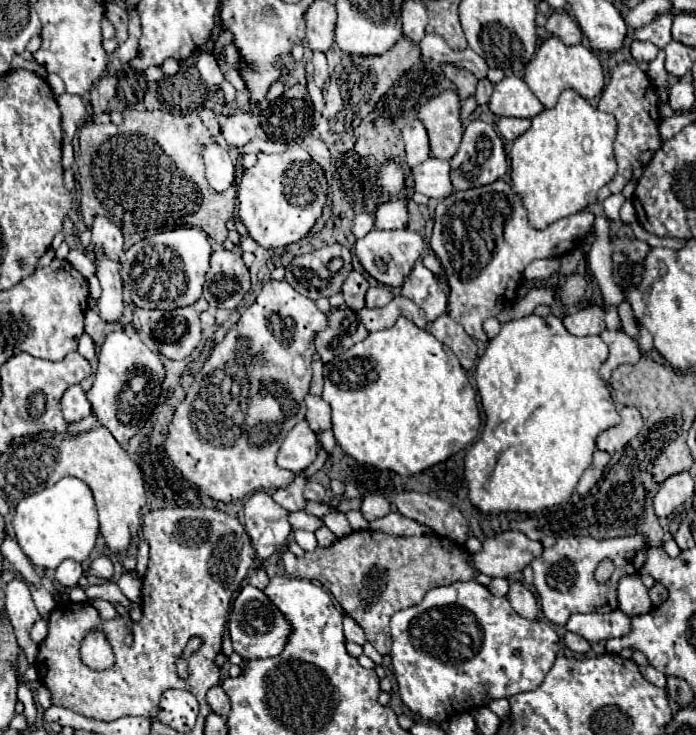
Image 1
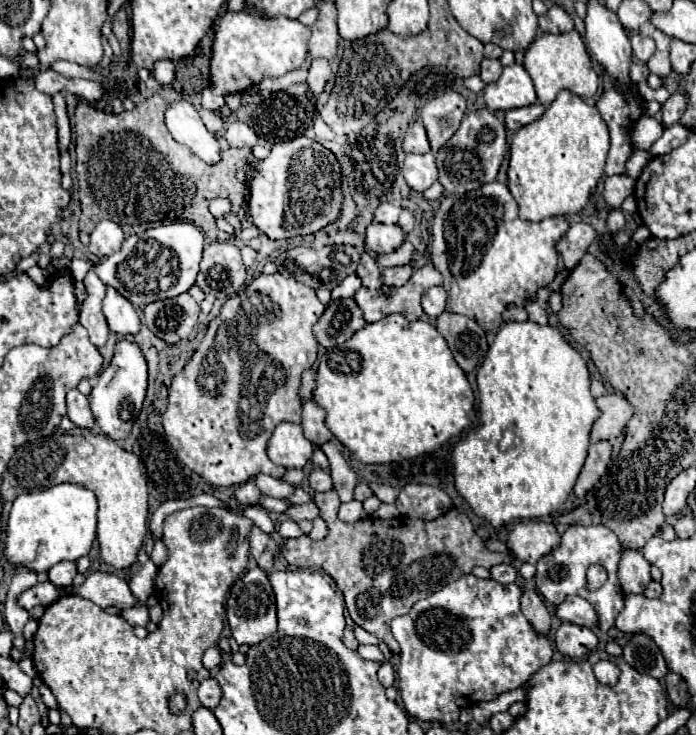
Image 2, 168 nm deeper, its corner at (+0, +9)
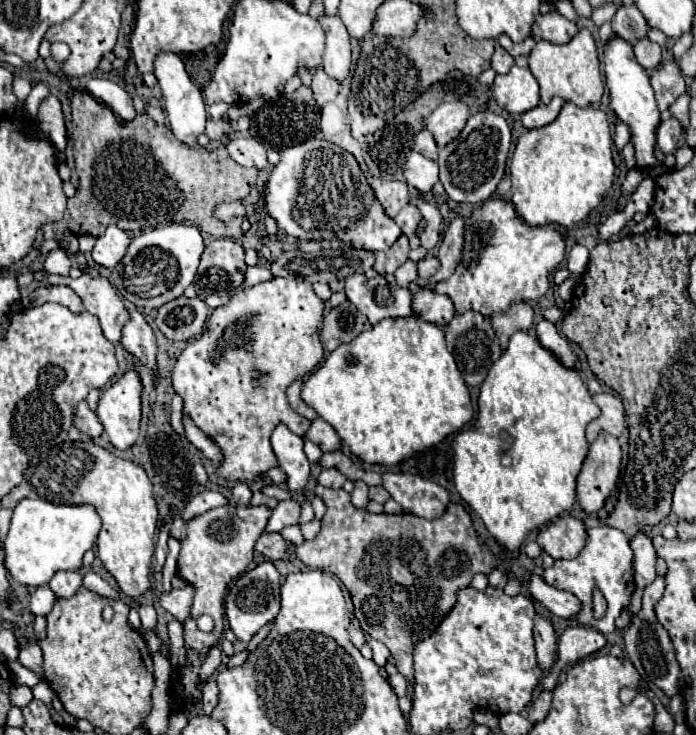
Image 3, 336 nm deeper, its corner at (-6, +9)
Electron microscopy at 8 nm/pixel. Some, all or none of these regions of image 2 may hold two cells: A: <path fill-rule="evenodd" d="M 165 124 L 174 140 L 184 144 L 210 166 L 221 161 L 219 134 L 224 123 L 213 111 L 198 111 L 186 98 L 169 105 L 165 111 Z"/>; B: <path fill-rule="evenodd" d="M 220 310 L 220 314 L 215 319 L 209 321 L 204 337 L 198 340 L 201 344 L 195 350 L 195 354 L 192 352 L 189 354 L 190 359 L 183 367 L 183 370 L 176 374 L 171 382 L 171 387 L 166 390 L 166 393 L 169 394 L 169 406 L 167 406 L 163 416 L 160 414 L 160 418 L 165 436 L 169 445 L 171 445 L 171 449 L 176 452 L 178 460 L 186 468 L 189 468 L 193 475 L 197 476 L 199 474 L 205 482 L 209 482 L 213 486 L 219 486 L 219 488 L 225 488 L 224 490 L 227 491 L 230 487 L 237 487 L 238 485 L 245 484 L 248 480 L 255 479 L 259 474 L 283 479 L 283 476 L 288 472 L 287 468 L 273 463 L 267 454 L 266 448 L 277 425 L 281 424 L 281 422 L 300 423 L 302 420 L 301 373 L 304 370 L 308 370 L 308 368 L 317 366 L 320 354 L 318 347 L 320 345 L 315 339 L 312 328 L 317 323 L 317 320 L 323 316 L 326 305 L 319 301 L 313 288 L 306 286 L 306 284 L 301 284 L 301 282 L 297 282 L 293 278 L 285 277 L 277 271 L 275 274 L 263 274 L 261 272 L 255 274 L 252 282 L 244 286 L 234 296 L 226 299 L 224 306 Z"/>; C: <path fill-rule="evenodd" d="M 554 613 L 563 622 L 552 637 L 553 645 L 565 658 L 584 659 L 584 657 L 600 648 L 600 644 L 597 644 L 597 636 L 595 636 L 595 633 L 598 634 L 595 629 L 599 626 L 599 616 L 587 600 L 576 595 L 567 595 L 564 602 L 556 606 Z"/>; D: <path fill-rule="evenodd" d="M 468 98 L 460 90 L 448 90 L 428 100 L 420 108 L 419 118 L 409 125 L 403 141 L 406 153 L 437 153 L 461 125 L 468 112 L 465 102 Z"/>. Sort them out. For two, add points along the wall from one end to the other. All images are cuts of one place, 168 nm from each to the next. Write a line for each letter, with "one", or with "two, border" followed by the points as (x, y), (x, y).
A: two, border (199, 111), (199, 116), (204, 124), (211, 131), (218, 134)
B: one
C: two, border (563, 621), (570, 621), (594, 629)
D: two, border (419, 118), (424, 126), (431, 150)

